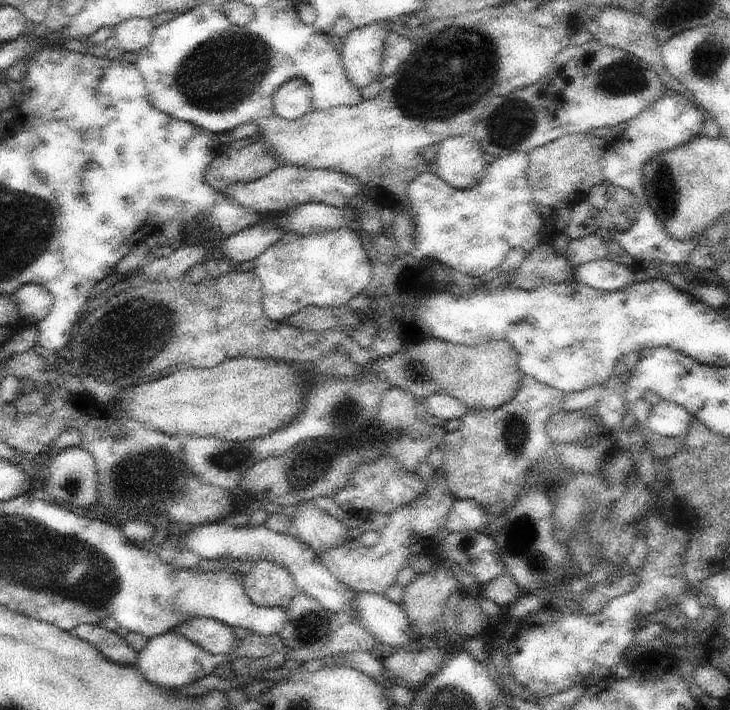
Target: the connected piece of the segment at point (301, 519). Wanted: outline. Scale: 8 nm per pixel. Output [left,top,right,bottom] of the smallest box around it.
[292,501,354,551]

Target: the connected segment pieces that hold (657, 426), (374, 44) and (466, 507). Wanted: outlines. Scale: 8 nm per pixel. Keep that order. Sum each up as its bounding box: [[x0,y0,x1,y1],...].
[[646,401,695,438],[340,21,389,90],[446,498,492,532]]

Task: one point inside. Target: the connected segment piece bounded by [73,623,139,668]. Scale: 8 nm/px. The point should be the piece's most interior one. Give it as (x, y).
(114, 647)

